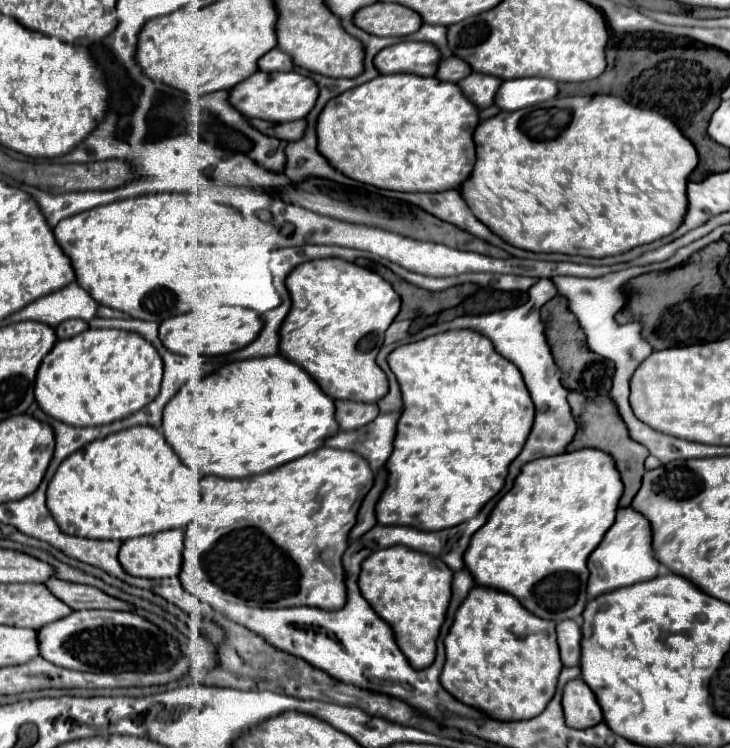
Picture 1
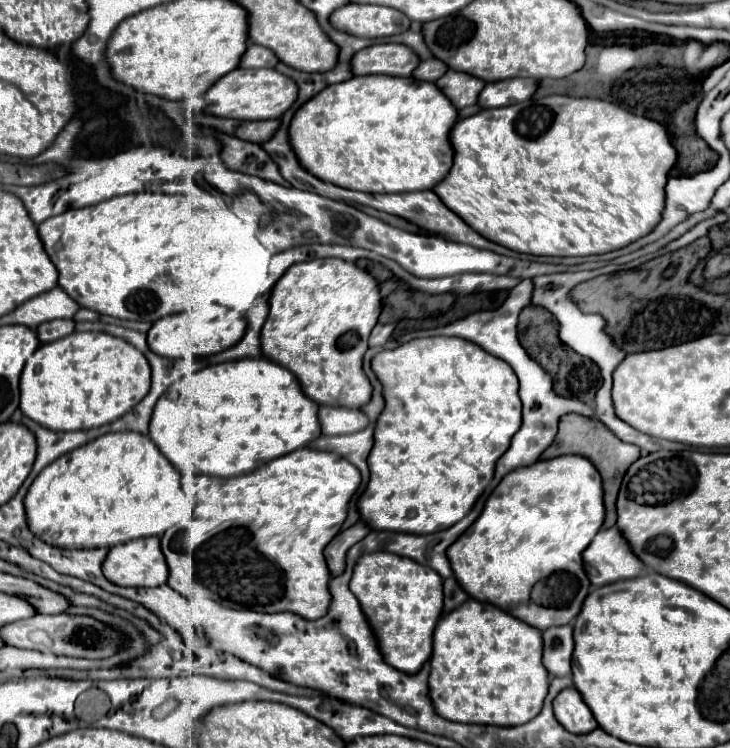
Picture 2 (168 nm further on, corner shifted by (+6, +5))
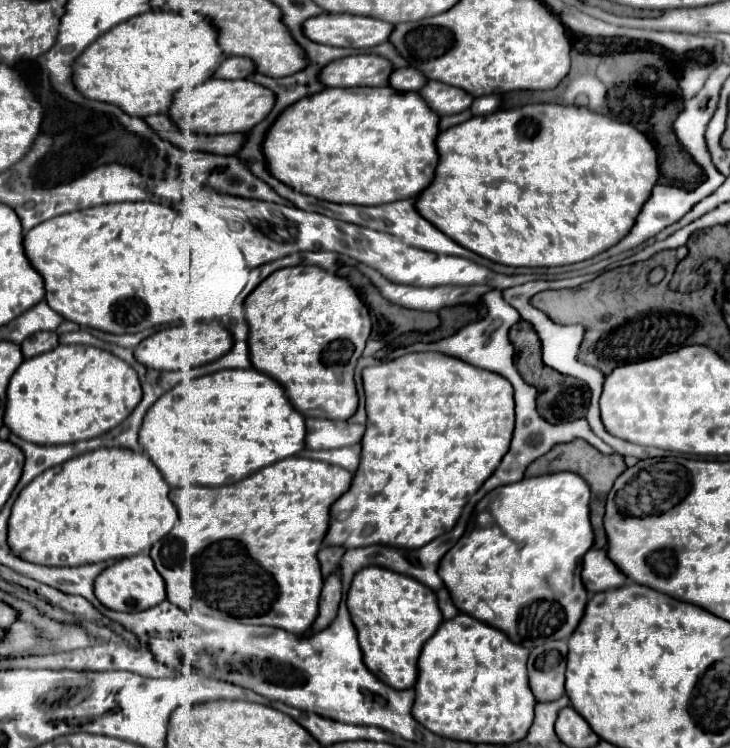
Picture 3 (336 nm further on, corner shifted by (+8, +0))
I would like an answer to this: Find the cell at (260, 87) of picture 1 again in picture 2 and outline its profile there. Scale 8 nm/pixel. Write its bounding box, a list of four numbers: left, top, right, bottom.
[205,69,297,121]

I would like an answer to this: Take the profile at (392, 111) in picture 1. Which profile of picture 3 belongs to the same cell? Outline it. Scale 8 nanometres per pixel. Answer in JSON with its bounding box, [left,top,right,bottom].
[261,86,439,206]

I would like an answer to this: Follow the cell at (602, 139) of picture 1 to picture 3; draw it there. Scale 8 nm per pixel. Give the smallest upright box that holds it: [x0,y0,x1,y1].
[415,104,659,268]

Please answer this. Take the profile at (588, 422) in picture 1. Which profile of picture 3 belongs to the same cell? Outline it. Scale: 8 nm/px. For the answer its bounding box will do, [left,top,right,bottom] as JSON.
[525,440,625,548]

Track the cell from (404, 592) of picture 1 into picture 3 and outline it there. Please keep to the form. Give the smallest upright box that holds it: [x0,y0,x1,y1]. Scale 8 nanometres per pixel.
[347,566,443,690]

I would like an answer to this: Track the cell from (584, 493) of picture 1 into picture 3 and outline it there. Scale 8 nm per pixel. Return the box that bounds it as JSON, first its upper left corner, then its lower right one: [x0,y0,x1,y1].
[437,474,591,648]

